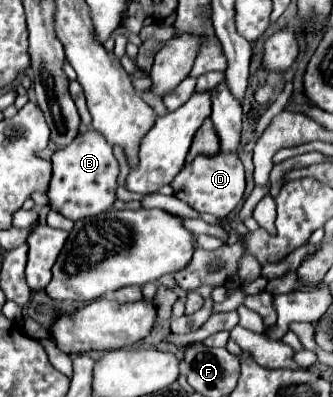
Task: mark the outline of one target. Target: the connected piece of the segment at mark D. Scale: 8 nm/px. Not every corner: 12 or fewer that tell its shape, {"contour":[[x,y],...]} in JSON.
{"contour":[[235,153],[197,157],[173,179],[175,197],[225,219],[241,201]]}

